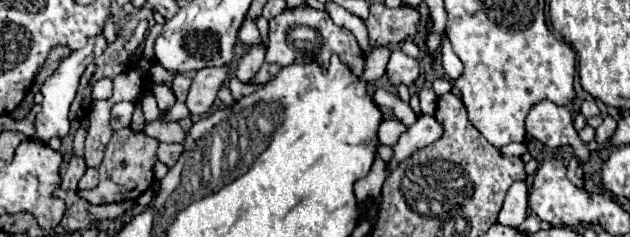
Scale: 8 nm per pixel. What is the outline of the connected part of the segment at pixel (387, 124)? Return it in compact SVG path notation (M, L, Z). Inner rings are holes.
M392 118L392 120L384 120L384 124L380 124L380 142L382 144L390 144L394 146L396 140L400 138L400 134L404 134L408 130L408 126L404 126L398 118Z

